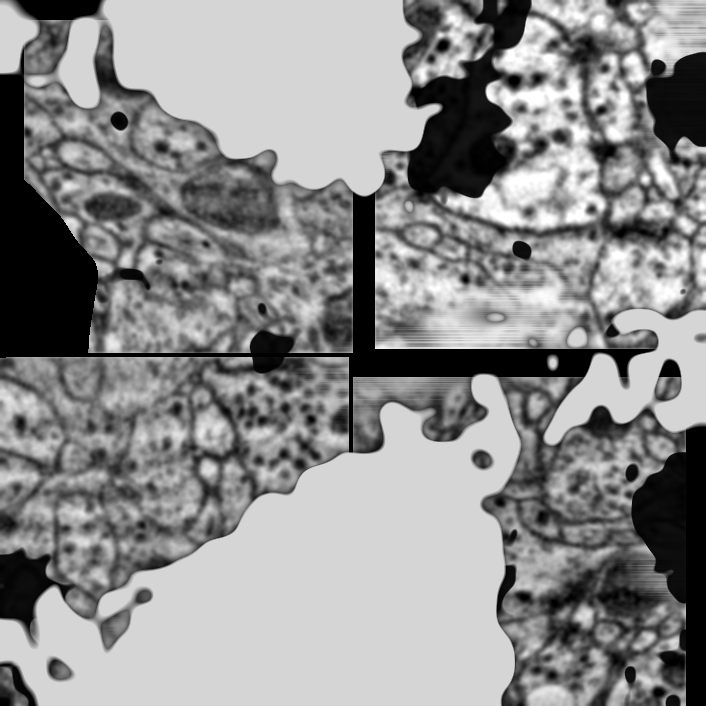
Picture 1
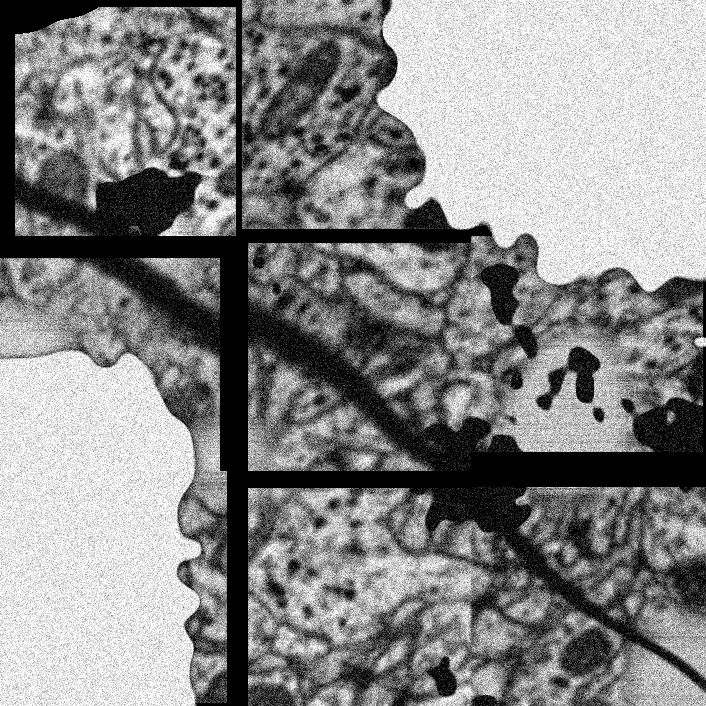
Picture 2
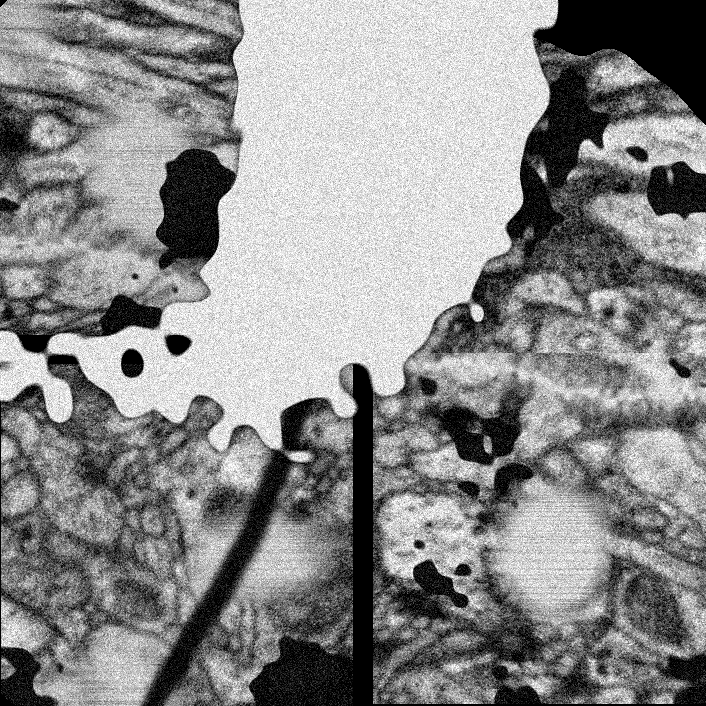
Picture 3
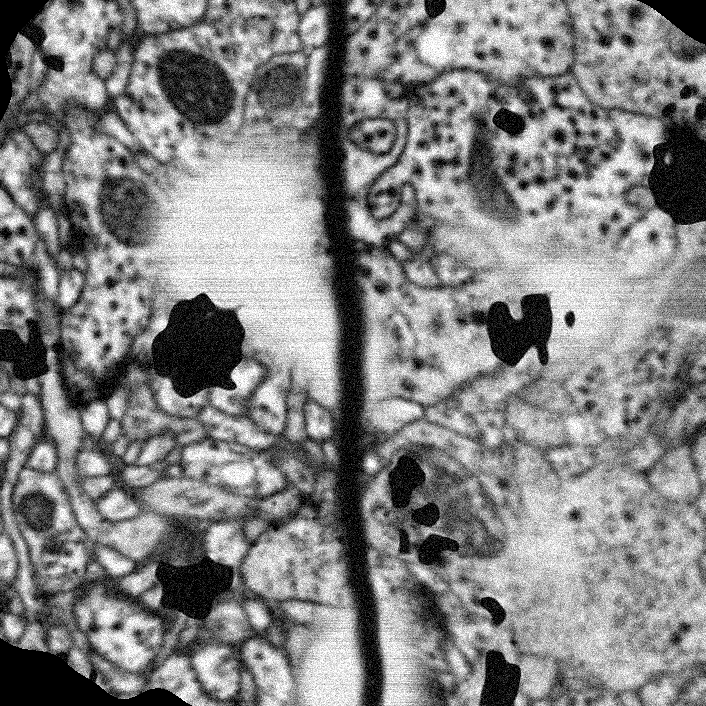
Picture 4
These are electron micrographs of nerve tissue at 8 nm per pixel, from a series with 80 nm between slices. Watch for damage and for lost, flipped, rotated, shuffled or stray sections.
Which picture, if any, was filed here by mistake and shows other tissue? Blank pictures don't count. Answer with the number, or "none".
3

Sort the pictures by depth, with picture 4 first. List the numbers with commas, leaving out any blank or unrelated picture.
4, 2, 1

